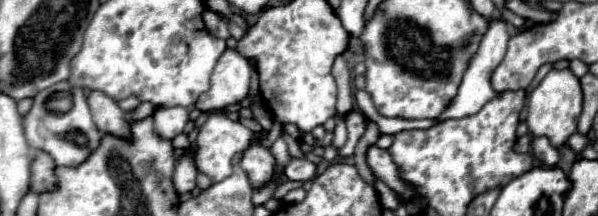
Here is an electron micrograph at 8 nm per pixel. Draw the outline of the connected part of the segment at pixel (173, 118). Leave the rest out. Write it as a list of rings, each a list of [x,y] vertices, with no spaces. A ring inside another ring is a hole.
[[[171,106],[171,108],[161,108],[153,112],[155,118],[155,130],[163,138],[175,138],[177,134],[183,132],[185,124],[189,122],[189,110],[183,106]]]

